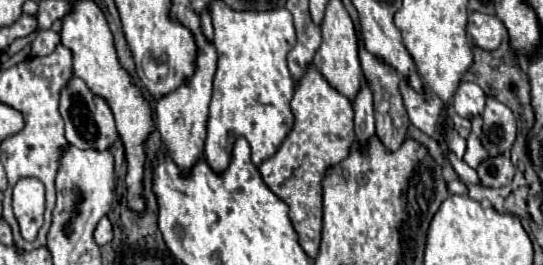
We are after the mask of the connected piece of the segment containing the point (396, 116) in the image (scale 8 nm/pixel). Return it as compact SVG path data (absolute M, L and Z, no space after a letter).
M360 39L360 65L362 65L362 71L366 75L366 79L370 79L370 87L372 87L372 93L374 93L374 117L376 117L376 133L378 137L382 139L382 143L386 145L386 149L394 151L400 147L402 139L406 137L406 131L408 131L408 115L406 115L406 109L404 109L404 103L402 103L402 93L400 93L400 81L402 77L388 65L384 65L382 61L378 61L374 55L370 55L366 49L364 49L364 43Z

